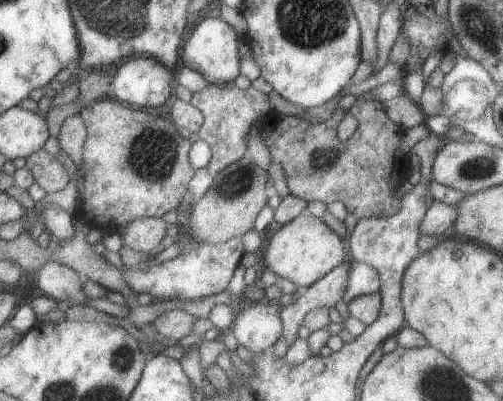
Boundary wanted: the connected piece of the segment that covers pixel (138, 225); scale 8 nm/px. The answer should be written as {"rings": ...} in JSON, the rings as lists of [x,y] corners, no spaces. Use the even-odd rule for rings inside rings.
{"rings":[[[143,217],[133,219],[123,227],[123,247],[132,248],[142,254],[152,254],[160,248],[166,237],[168,222],[162,218]]]}

